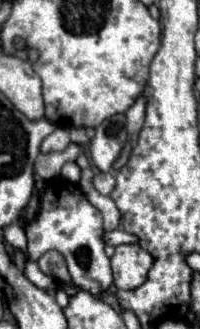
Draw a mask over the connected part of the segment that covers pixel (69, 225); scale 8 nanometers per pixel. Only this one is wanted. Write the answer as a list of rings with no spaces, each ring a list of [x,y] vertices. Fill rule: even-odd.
[[[51,182],[43,194],[47,202],[41,202],[41,210],[33,222],[25,226],[27,232],[27,260],[39,260],[45,252],[57,250],[63,254],[71,280],[79,290],[93,296],[101,296],[113,284],[111,264],[105,256],[103,242],[103,218],[95,206],[91,206],[77,184]]]

